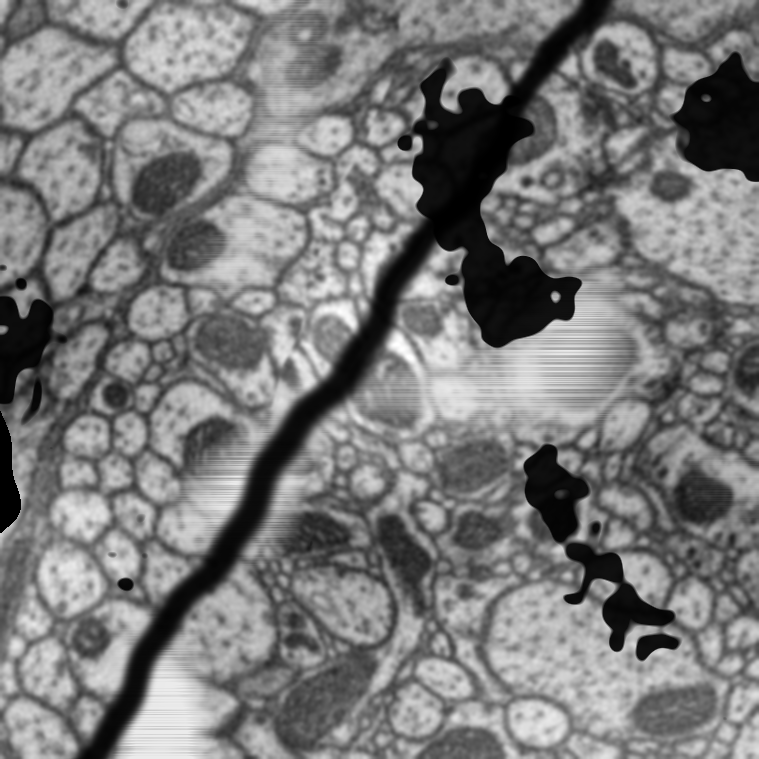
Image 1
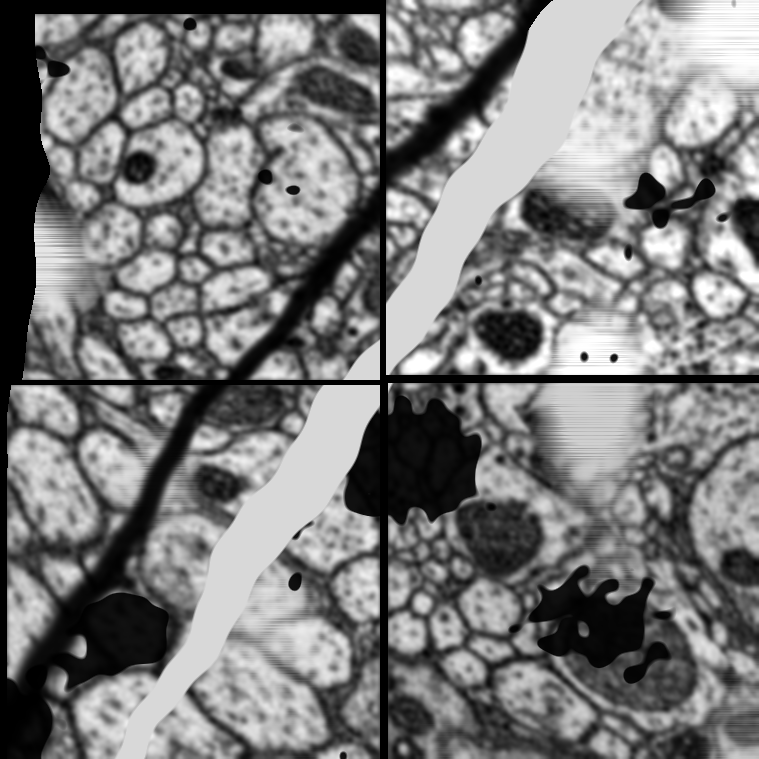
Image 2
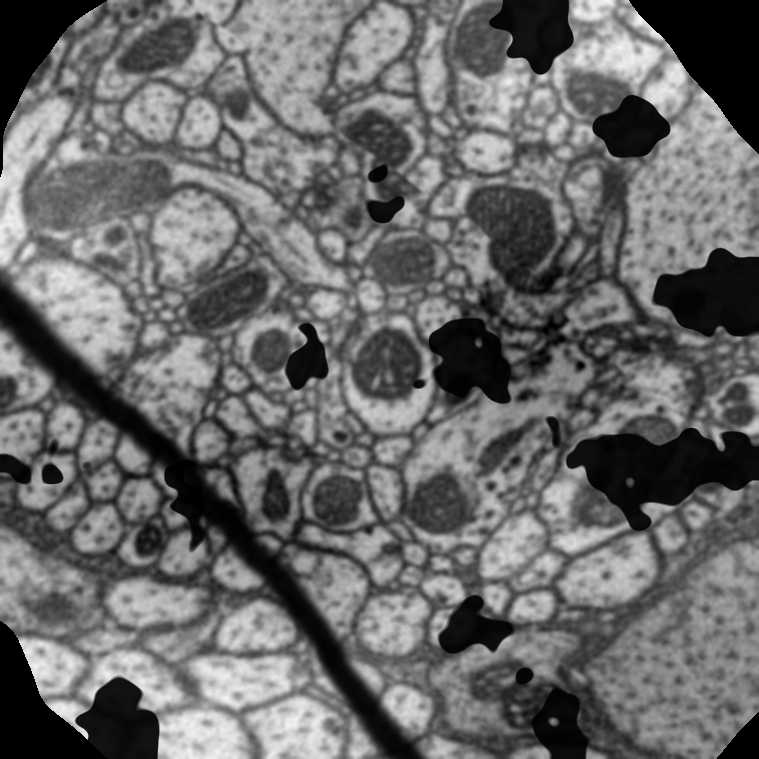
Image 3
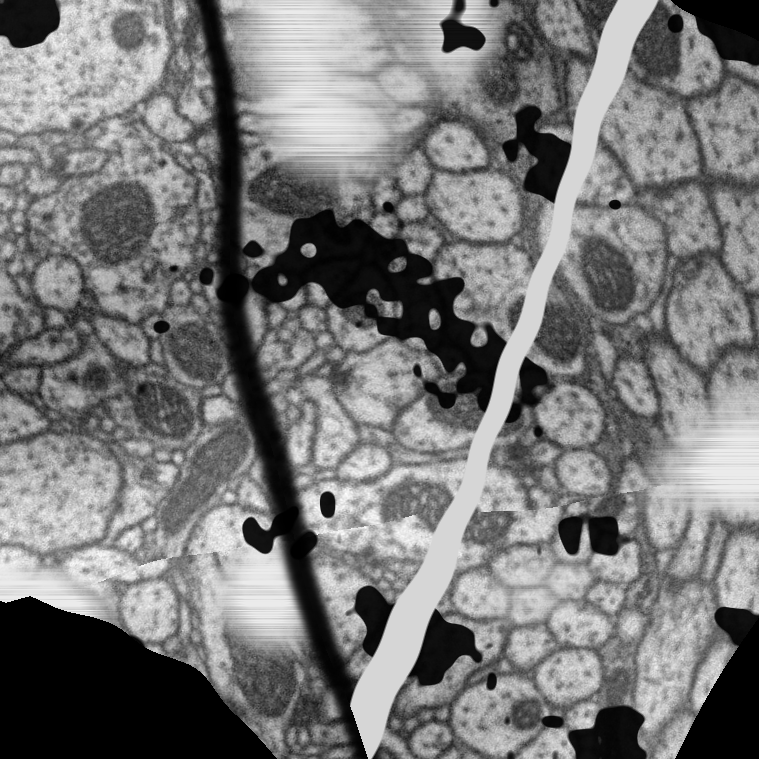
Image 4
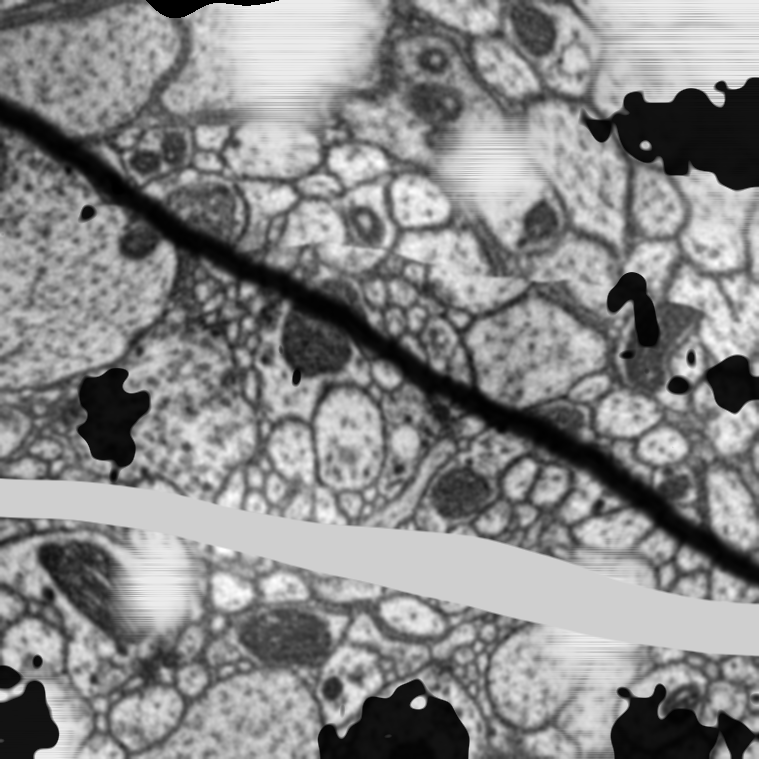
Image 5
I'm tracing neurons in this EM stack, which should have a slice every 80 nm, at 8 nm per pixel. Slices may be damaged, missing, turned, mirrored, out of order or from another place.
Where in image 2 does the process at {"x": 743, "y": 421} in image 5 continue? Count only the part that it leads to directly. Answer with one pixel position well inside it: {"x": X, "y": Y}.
{"x": 115, "y": 471}

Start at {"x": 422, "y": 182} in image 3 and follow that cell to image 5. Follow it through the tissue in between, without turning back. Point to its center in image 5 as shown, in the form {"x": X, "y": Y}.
{"x": 279, "y": 586}

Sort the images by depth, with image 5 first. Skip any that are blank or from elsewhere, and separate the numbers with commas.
5, 2, 4, 1, 3

